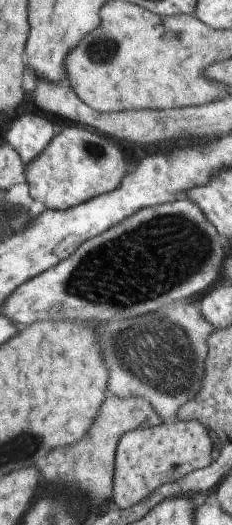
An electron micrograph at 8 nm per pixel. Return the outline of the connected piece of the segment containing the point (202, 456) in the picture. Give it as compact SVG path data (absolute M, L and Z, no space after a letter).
M180 419L176 423L132 429L130 433L126 433L126 437L122 437L122 443L118 445L118 465L114 475L112 503L118 509L128 509L152 491L156 491L160 485L178 481L192 471L206 469L214 463L212 451L212 437L200 421Z

